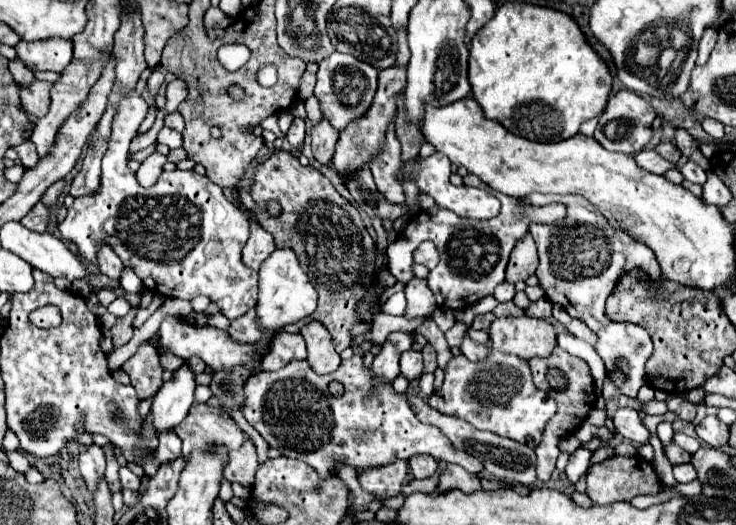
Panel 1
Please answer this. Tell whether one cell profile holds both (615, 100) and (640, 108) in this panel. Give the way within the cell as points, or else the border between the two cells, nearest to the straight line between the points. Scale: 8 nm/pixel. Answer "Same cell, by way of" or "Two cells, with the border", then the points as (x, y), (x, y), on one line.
Same cell, by way of (637, 106)

